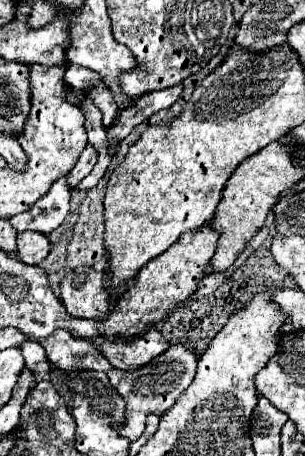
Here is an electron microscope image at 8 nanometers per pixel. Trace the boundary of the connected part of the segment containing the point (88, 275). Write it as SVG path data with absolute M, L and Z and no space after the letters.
M88 267L68 271L60 281L62 303L72 317L98 319L108 311L110 297L104 285L104 273Z

